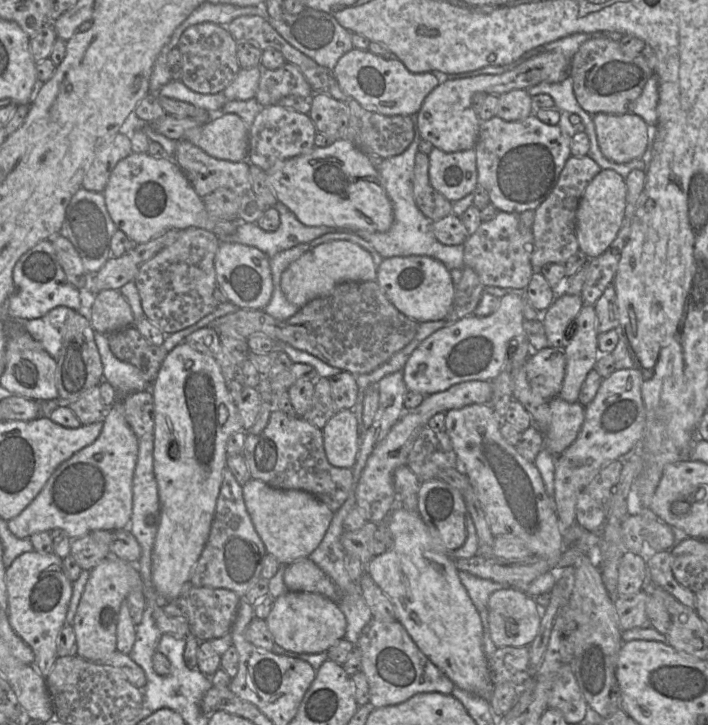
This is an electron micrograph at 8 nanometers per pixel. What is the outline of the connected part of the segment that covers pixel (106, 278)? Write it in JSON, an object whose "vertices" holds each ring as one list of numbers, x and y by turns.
{"vertices":[[131,252,119,258,110,258,94,276,87,273,85,287,94,295,102,290,119,290,126,283,134,281,139,266]]}

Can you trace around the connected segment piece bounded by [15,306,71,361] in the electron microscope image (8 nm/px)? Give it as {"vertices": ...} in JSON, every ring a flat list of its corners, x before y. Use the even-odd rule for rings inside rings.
{"vertices":[[57,306,46,315,38,319,15,321,23,325,24,329,57,361,65,333,65,321,71,308]]}

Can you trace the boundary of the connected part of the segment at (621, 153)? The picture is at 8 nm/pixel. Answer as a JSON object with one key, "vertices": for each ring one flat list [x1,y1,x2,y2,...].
{"vertices":[[599,112,593,115,593,122,599,148,608,160,622,164,645,156,649,161,651,150,649,150,648,142,652,130,639,115,632,112,625,114]]}

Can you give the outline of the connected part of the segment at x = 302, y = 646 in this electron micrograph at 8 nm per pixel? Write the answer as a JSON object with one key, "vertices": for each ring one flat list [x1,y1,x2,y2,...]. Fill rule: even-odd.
{"vertices":[[287,590,274,600,266,623,274,642,282,648,306,654,327,652,345,636,347,622,338,604,318,593]]}

